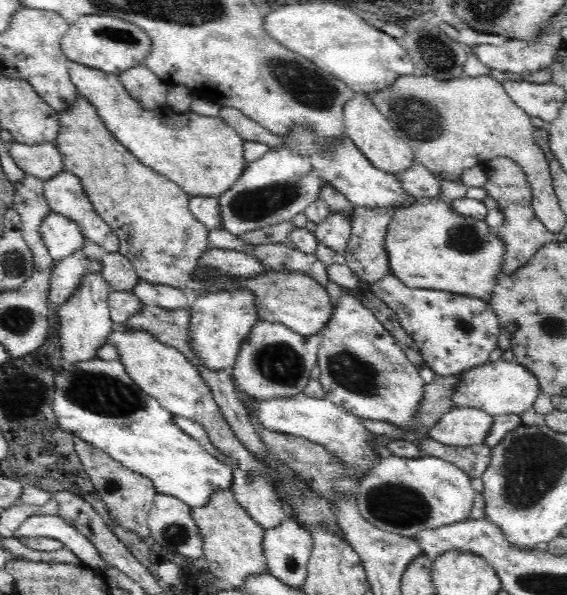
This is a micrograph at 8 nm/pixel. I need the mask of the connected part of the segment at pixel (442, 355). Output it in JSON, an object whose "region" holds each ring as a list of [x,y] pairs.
{"region":[[[344,264],[327,266],[329,280],[349,290],[366,289],[387,304],[399,318],[403,330],[415,341],[424,362],[440,377],[459,376],[463,372],[491,362],[498,354],[501,328],[491,306],[477,297],[444,290],[411,289],[389,274],[377,282],[359,279]]]}

